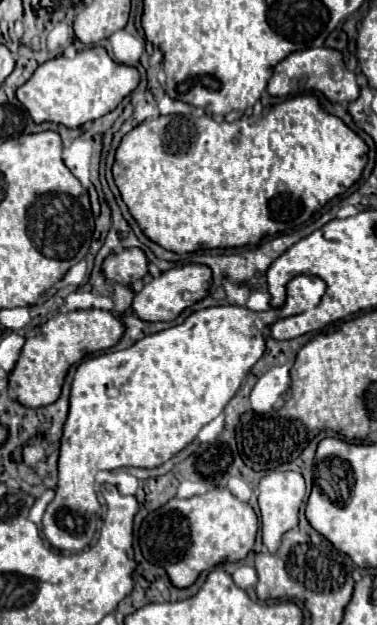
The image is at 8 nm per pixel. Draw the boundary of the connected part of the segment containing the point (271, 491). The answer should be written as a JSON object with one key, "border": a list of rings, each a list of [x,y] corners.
{"border":[[[270,472],[266,474],[258,484],[258,504],[260,504],[260,516],[262,516],[262,542],[263,548],[269,554],[274,554],[280,546],[282,534],[290,528],[300,528],[306,532],[314,546],[322,542],[322,536],[315,531],[305,517],[306,484],[300,472]]]}

